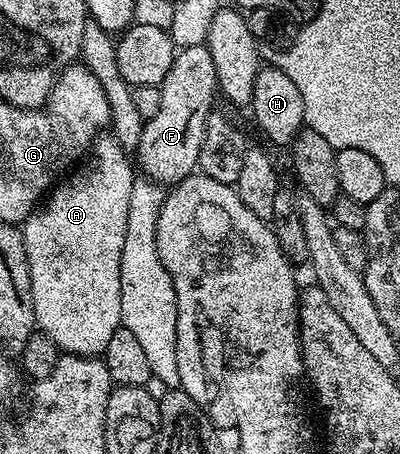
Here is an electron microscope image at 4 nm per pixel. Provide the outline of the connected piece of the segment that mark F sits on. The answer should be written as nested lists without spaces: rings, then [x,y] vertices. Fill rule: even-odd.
[[[207,44],[177,48],[174,63],[170,71],[166,71],[164,82],[159,85],[162,91],[162,103],[154,119],[144,122],[142,135],[134,150],[135,164],[147,180],[155,181],[164,187],[171,187],[197,172],[198,151],[202,151],[202,135],[206,135],[206,119],[214,111],[215,105],[212,104],[215,103],[216,97],[218,98],[219,83],[214,67],[214,55],[210,55]]]

